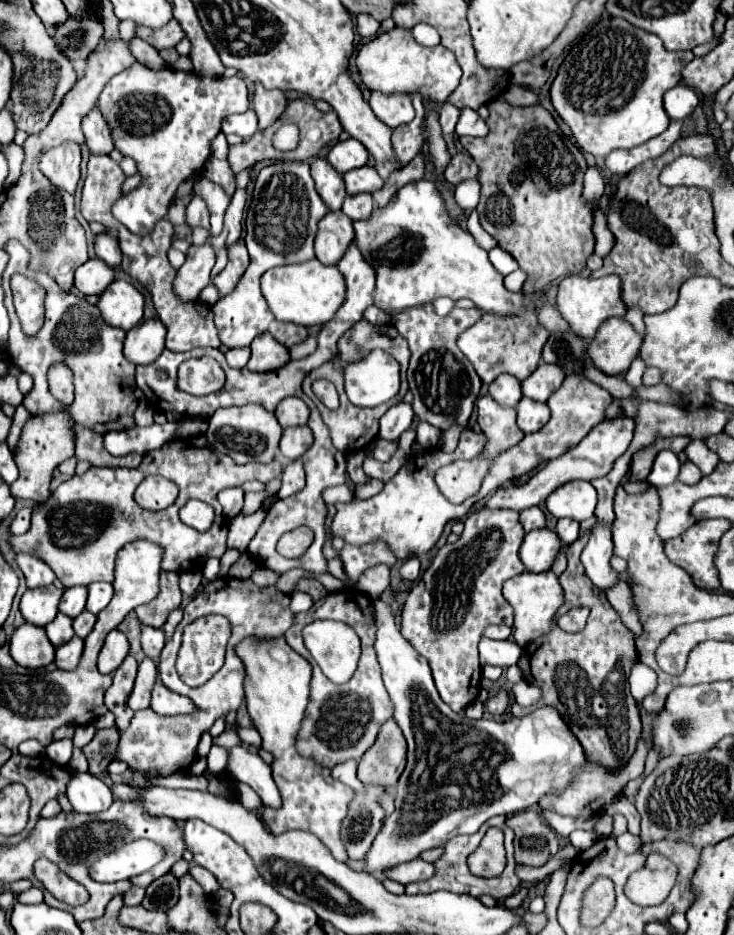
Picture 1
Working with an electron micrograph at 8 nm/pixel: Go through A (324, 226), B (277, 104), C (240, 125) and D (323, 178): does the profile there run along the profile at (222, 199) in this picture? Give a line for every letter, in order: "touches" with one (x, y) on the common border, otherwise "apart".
A: apart
B: apart
C: apart
D: apart

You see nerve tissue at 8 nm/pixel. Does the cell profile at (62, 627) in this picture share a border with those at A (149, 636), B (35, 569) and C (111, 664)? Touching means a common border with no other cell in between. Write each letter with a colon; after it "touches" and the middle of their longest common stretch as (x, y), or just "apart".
A: apart
B: apart
C: apart

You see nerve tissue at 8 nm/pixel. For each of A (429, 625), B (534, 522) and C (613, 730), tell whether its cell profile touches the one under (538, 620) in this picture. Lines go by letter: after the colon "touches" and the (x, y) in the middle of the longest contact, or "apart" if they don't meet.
A: touches (507, 599)
B: apart
C: touches (563, 596)

